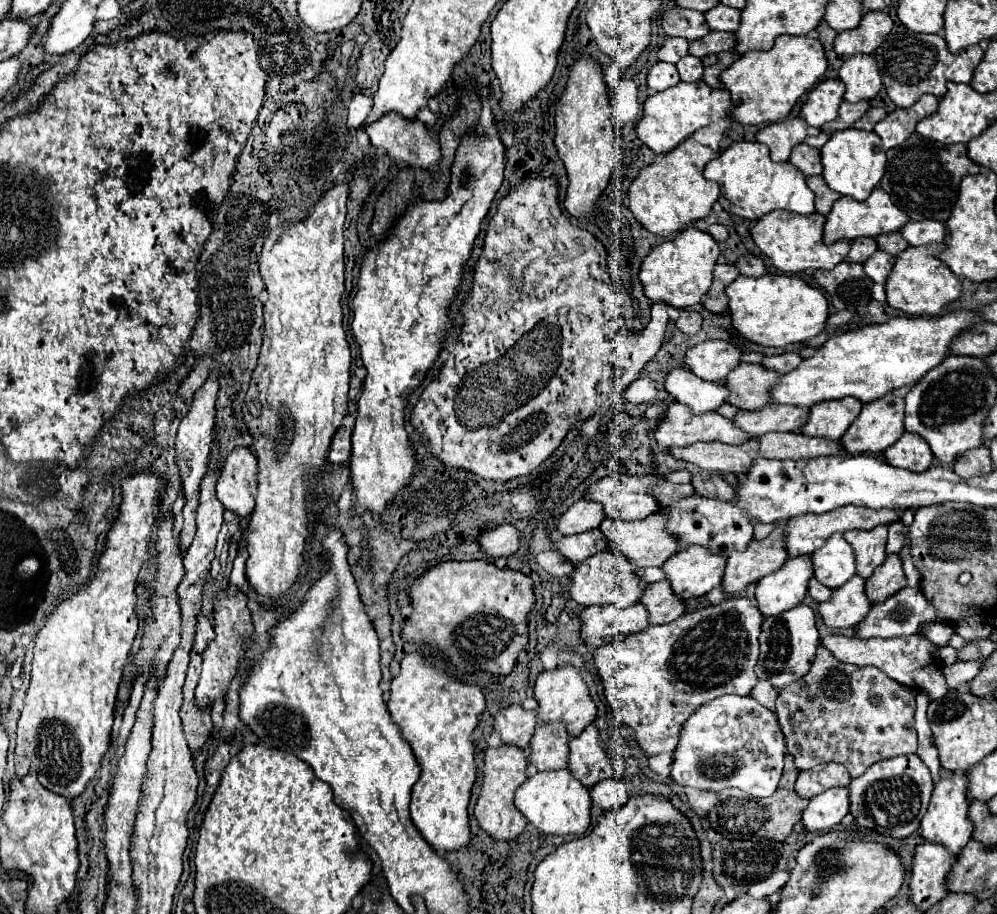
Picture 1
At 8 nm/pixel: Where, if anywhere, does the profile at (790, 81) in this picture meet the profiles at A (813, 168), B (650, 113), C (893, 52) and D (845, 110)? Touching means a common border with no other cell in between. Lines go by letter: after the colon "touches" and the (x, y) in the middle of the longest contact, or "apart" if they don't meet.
A: apart
B: touches (731, 99)
C: apart
D: apart

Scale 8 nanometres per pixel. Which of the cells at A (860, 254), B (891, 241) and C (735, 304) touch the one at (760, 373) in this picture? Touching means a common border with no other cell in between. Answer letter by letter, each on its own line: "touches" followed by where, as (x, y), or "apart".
A: apart
B: apart
C: apart

